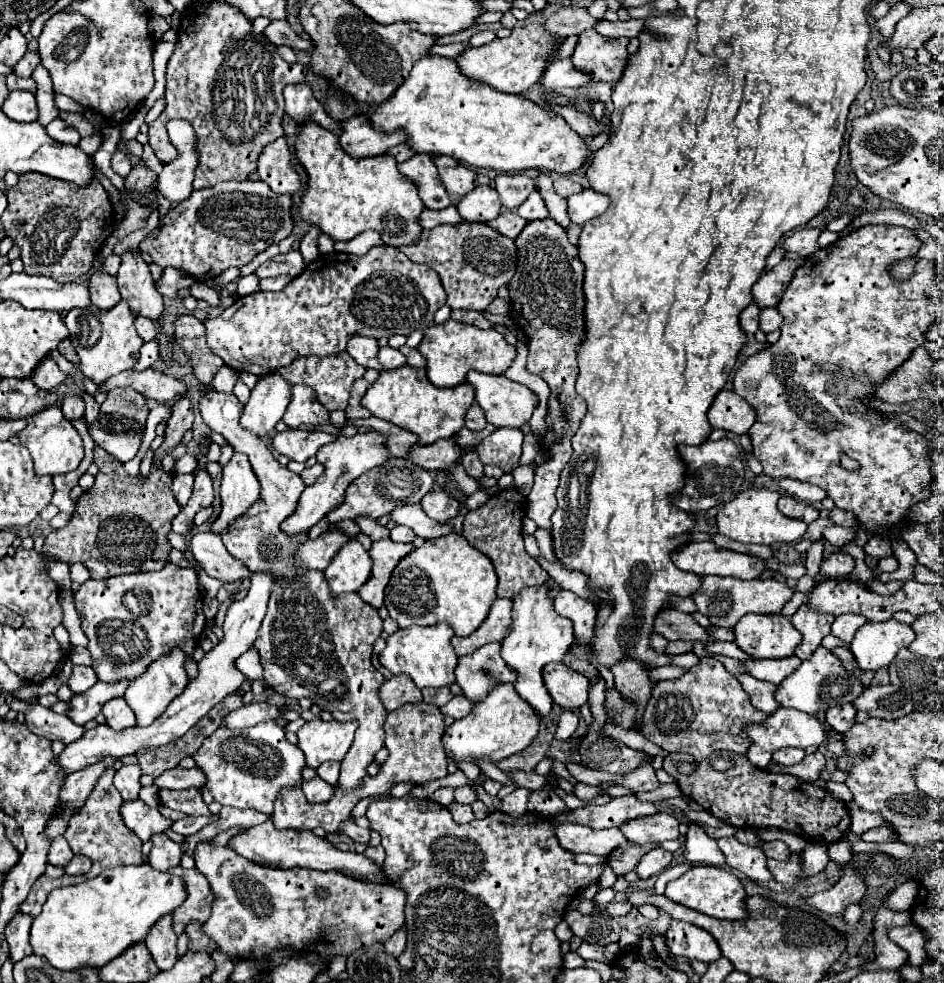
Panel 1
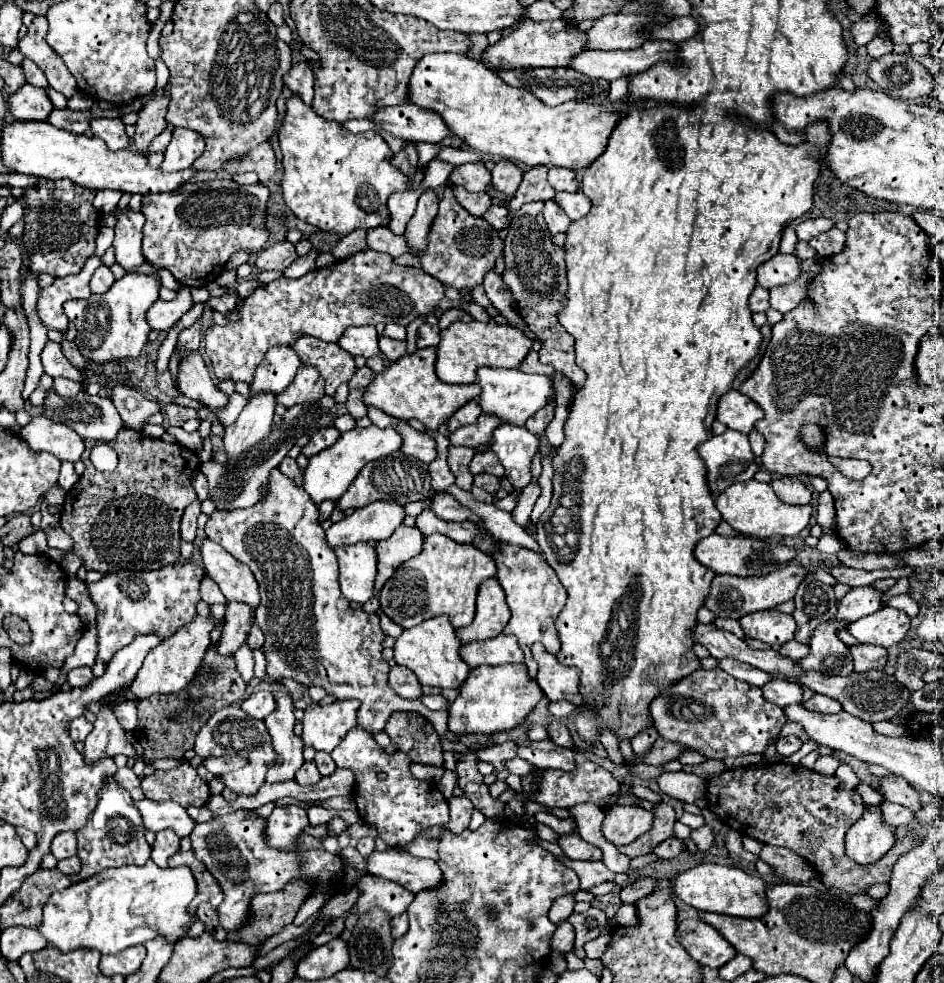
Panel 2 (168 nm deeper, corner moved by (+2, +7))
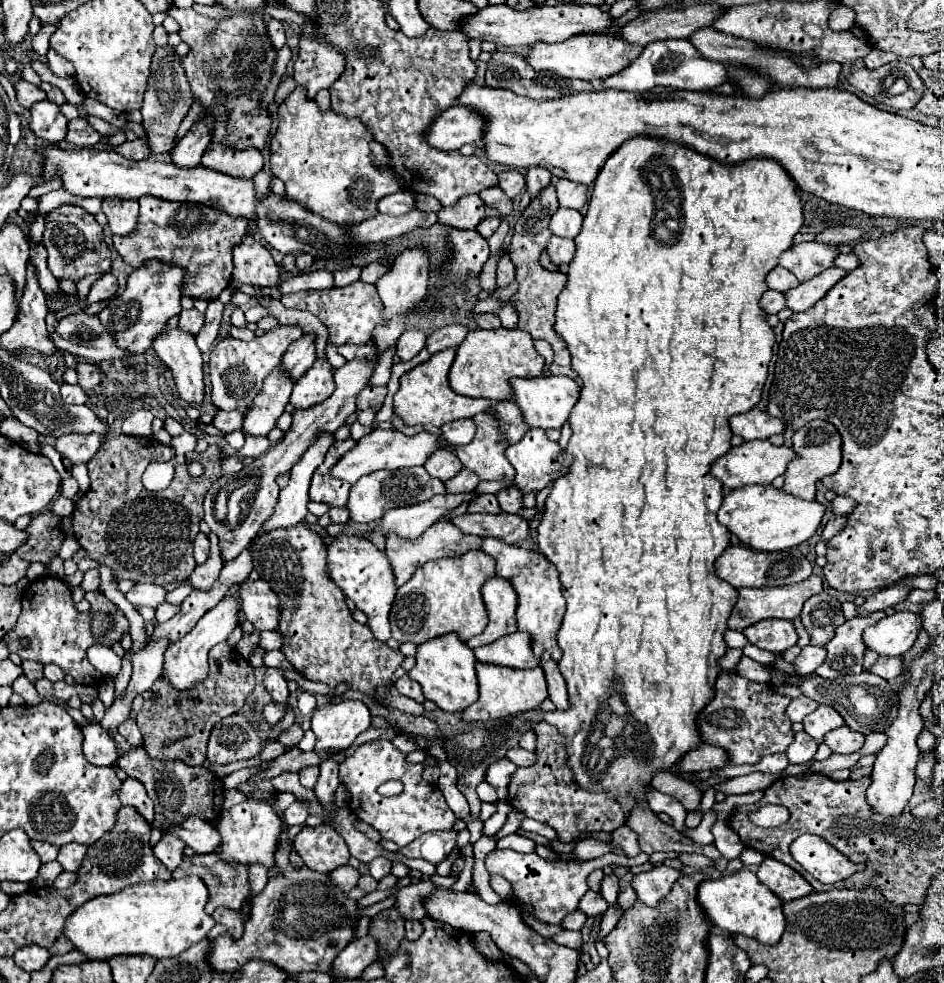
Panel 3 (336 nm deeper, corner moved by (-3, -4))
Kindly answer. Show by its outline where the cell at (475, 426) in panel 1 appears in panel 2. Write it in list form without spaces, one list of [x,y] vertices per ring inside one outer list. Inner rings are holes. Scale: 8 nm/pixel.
[[[470,400],[466,406],[462,406],[460,410],[456,410],[456,414],[452,414],[452,418],[448,420],[448,428],[450,432],[460,428],[460,426],[466,426],[466,424],[472,424],[478,420],[478,416],[482,414],[480,406],[476,400]]]

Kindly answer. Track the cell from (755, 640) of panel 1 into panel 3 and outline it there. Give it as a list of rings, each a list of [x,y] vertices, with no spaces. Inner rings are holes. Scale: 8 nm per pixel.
[[[763,619],[743,629],[749,643],[767,651],[785,651],[797,643],[797,633],[791,621],[785,619]]]

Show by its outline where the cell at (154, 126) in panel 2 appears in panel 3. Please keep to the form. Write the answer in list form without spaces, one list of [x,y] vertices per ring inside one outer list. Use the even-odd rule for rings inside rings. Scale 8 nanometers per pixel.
[[[171,45],[157,47],[151,57],[151,75],[149,75],[149,83],[147,83],[147,91],[145,91],[145,101],[141,107],[143,129],[147,133],[153,153],[171,153],[173,151],[173,147],[175,147],[173,141],[175,141],[177,129],[179,129],[183,117],[187,115],[191,103],[193,103],[191,85],[185,77],[185,69],[181,67],[181,57],[175,53],[175,47],[171,47]]]

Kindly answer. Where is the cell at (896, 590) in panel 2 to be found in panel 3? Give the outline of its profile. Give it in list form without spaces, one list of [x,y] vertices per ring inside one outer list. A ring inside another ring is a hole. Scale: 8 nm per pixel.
[[[875,611],[865,617],[853,617],[835,629],[835,637],[825,645],[827,659],[817,667],[817,675],[823,679],[835,679],[839,675],[853,675],[863,671],[863,655],[867,651],[863,643],[863,631],[883,619],[883,611]]]

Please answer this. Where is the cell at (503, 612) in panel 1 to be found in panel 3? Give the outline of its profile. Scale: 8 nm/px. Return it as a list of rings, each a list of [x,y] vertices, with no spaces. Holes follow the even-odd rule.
[[[495,575],[489,581],[485,581],[481,595],[489,613],[489,625],[481,635],[467,641],[471,649],[489,645],[499,637],[511,635],[513,631],[517,631],[517,619],[515,619],[517,593],[513,591],[513,585],[509,585],[509,581]]]

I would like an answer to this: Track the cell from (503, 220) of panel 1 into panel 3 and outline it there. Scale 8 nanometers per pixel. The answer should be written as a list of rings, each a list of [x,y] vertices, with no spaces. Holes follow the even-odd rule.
[[[485,217],[475,229],[479,231],[479,235],[481,237],[485,237],[485,239],[489,239],[493,233],[495,233],[495,229],[499,227],[499,219],[491,219],[491,217]]]

